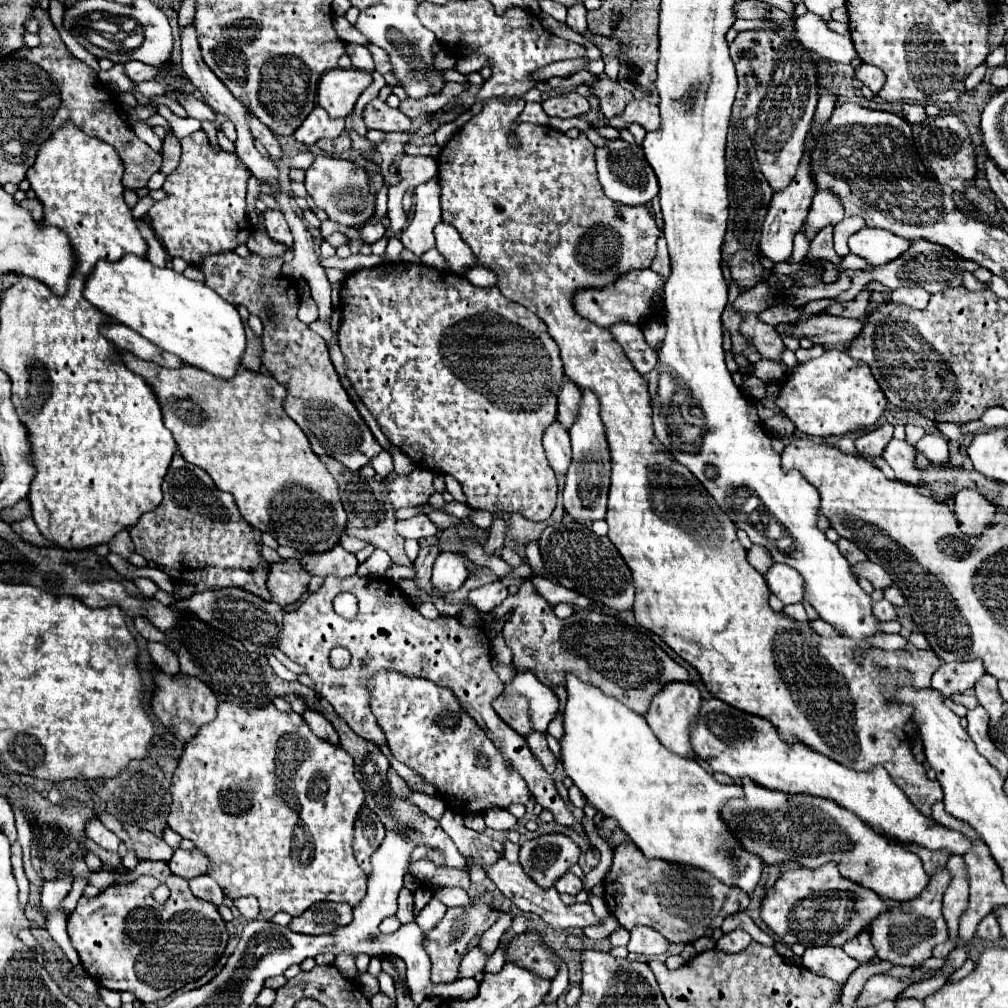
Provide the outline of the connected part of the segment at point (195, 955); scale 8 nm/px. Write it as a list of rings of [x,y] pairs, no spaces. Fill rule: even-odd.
[[[139,876],[129,884],[107,886],[97,898],[81,898],[67,928],[85,972],[101,988],[131,992],[143,1004],[161,1002],[187,982],[207,974],[229,942],[217,906],[195,898],[185,878],[167,878],[171,896],[163,904],[153,900],[153,890],[159,884],[153,876]]]

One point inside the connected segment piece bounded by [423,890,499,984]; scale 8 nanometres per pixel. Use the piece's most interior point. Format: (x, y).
(462, 926)

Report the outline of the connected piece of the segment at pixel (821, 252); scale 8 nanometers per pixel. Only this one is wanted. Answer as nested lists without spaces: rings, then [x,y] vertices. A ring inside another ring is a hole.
[[[827,226],[827,228],[823,228],[817,236],[815,236],[815,240],[811,242],[811,246],[809,246],[809,252],[807,252],[807,256],[813,260],[813,258],[825,258],[825,260],[829,260],[831,264],[841,264],[843,262],[843,258],[841,256],[837,256],[835,254],[835,250],[833,250],[833,234],[831,234],[831,226]]]

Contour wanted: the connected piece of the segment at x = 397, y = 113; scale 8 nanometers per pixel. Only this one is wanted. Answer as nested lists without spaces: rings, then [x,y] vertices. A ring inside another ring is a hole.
[[[375,98],[363,110],[363,120],[369,130],[381,132],[409,132],[411,118],[407,118],[401,110],[391,108],[387,102]]]

